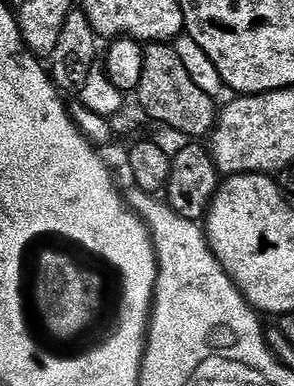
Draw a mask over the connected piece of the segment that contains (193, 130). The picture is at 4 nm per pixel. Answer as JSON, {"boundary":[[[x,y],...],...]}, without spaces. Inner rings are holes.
{"boundary":[[[152,42],[144,48],[141,81],[134,91],[138,104],[144,108],[149,121],[162,124],[165,129],[184,132],[189,138],[204,138],[216,126],[218,104],[190,78],[178,50],[168,42]]]}

